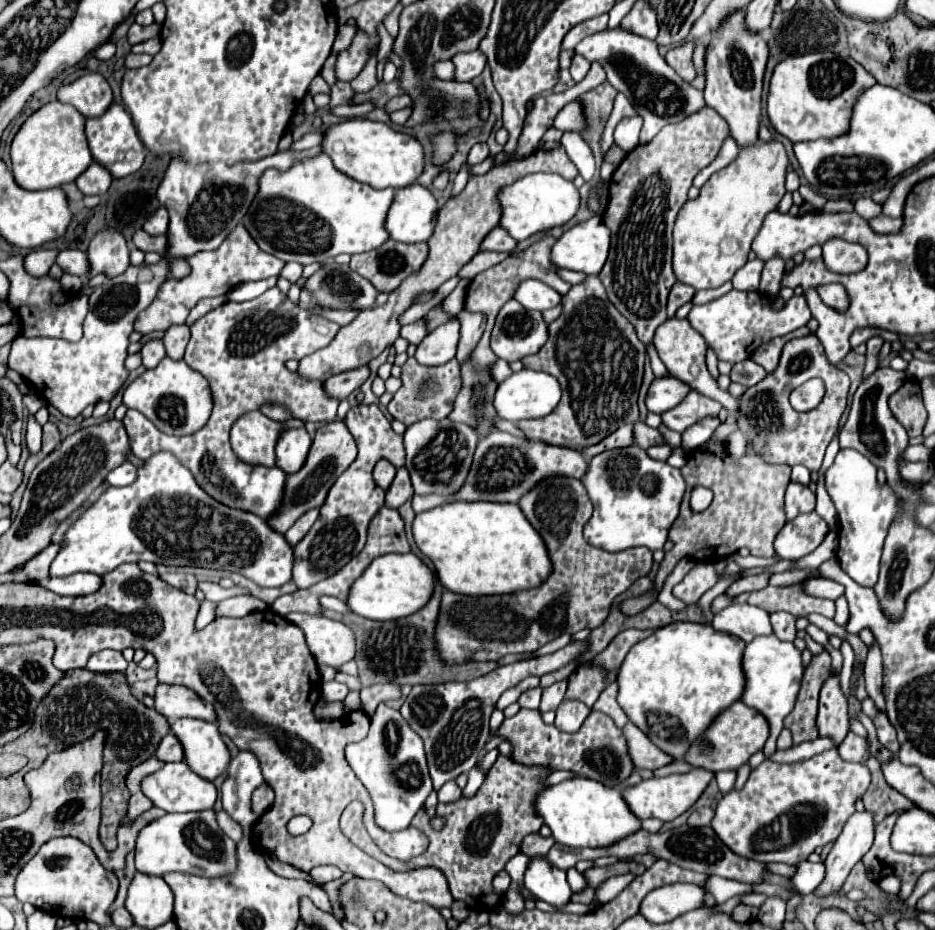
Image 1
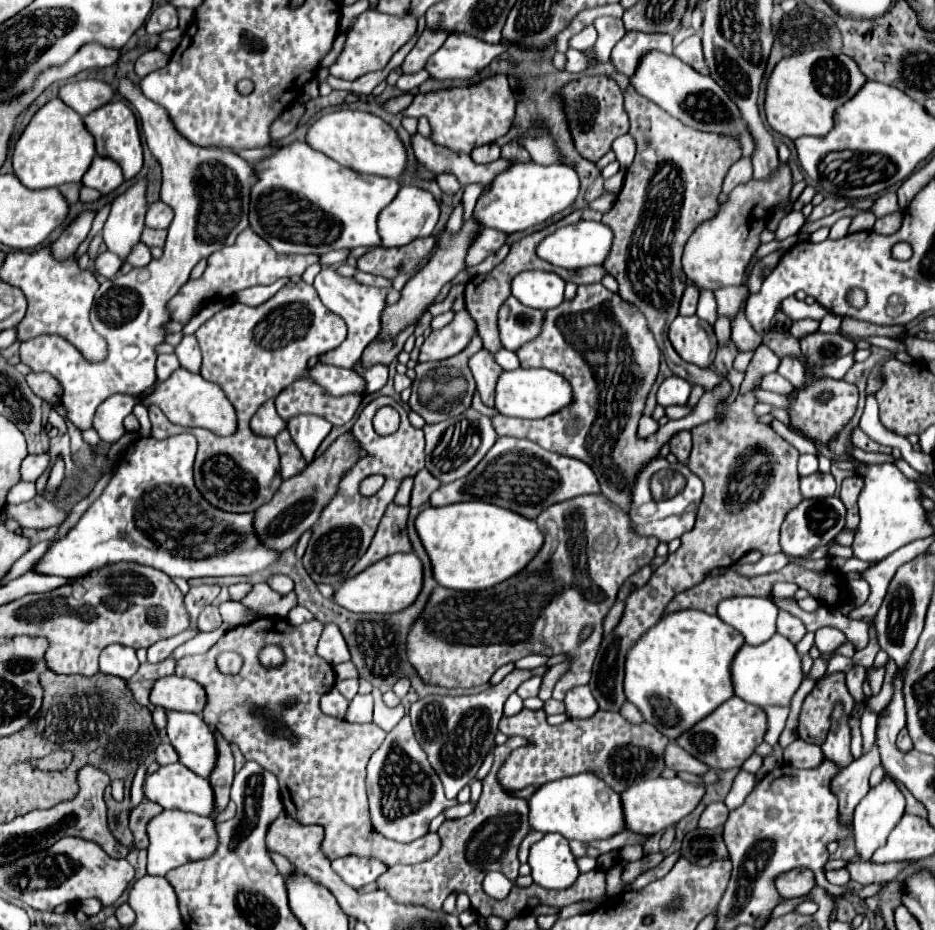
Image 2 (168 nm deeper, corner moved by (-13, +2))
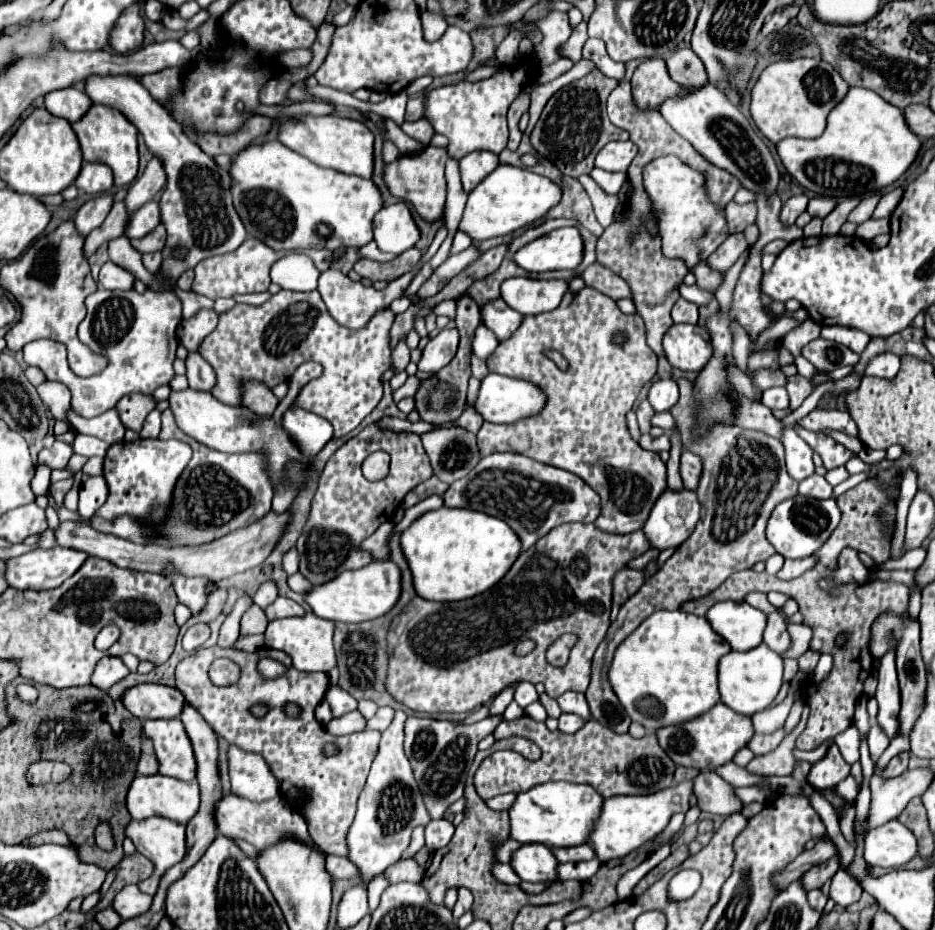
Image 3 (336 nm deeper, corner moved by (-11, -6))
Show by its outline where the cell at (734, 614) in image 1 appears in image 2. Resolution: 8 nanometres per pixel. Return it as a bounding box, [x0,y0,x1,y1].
[717,597,779,645]

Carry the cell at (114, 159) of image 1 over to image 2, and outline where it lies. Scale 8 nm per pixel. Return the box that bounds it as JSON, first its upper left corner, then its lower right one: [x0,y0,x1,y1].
[83,101,143,181]

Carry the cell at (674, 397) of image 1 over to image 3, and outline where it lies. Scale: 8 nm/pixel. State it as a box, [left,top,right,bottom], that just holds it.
[649,379,679,411]

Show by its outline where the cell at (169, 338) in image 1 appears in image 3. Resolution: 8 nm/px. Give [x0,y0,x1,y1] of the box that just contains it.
[185,351,215,391]

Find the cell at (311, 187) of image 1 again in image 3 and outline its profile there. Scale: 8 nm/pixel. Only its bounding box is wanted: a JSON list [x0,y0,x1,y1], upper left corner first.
[229,141,383,251]

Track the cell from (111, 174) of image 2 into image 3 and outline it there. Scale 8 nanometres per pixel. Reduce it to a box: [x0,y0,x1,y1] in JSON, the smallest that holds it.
[75,163,113,195]

